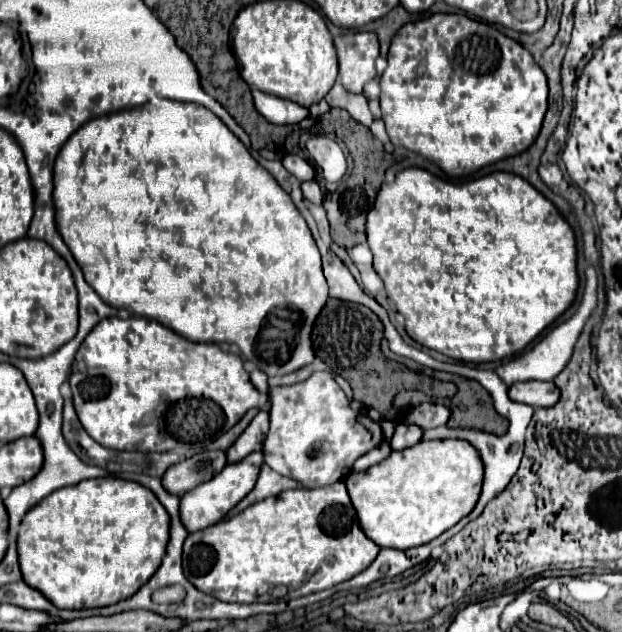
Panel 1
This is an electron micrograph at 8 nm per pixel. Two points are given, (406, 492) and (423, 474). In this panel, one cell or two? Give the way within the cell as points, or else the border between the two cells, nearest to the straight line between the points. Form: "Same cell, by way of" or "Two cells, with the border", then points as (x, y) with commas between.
Same cell, by way of (410, 480)

